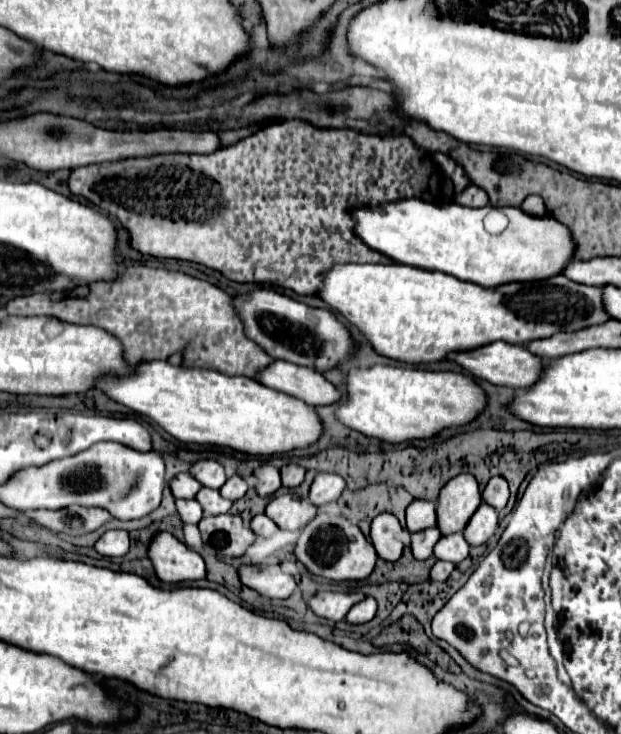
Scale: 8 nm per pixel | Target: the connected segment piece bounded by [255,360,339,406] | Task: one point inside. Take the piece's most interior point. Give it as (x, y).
(299, 381)

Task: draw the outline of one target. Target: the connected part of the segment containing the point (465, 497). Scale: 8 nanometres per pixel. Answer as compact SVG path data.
M459 474L451 478L437 500L437 528L443 536L463 532L469 518L481 504L481 492L471 474Z

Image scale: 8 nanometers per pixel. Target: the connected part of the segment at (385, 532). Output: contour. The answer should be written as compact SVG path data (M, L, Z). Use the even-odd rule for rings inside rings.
M379 514L371 522L371 542L379 558L395 562L401 558L403 544L399 540L401 524L393 514Z

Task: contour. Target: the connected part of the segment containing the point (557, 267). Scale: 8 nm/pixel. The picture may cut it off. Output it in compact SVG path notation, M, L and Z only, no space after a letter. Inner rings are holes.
M403 198L403 202L387 202L379 206L357 206L351 210L353 216L353 232L361 238L371 250L381 252L383 256L419 266L425 270L443 270L445 274L455 274L455 278L463 278L467 282L479 282L481 286L499 286L503 282L531 282L545 280L563 270L567 260L573 258L573 240L569 230L559 224L551 216L529 216L521 208L505 208L505 216L509 218L507 228L501 234L489 234L483 228L483 218L491 210L491 206L483 208L467 208L457 202L423 202L421 198Z

